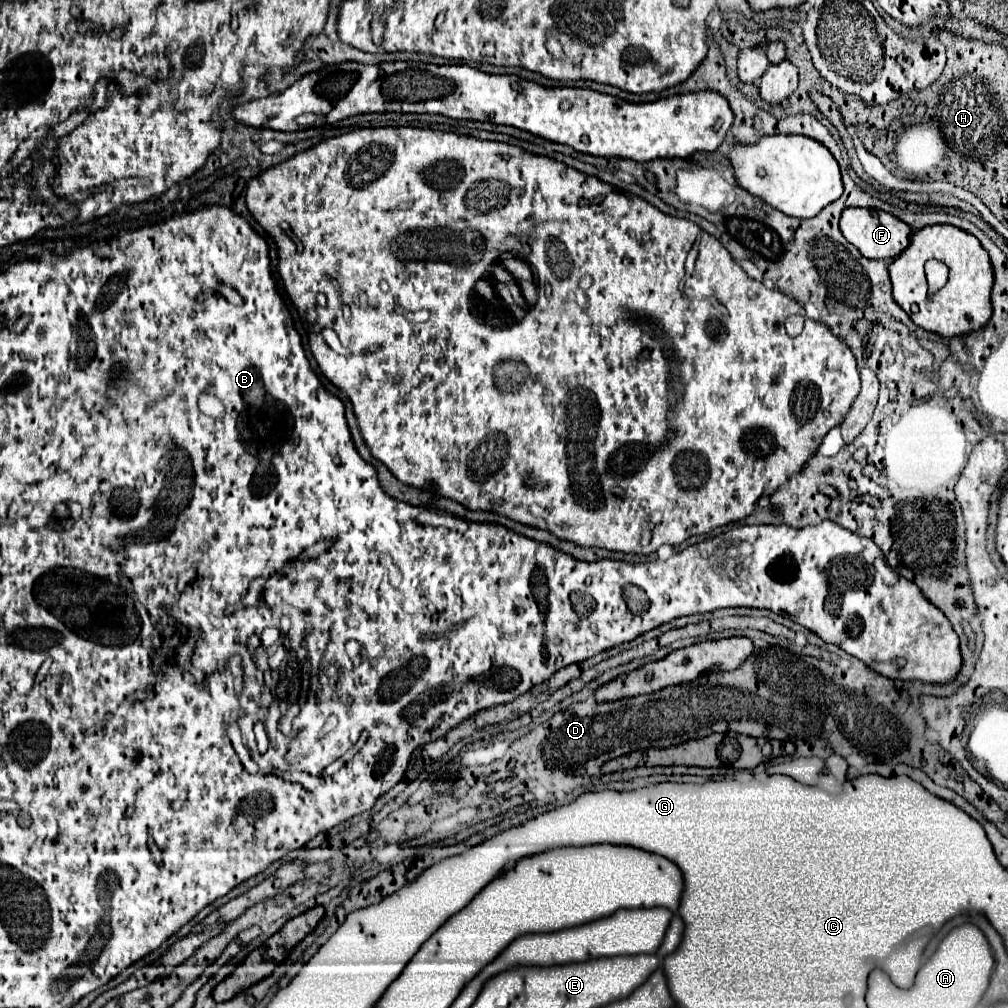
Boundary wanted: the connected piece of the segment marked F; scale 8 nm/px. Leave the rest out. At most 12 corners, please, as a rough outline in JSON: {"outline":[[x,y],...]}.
{"outline":[[845,209],[843,237],[867,259],[895,259],[913,229],[891,213]]}

